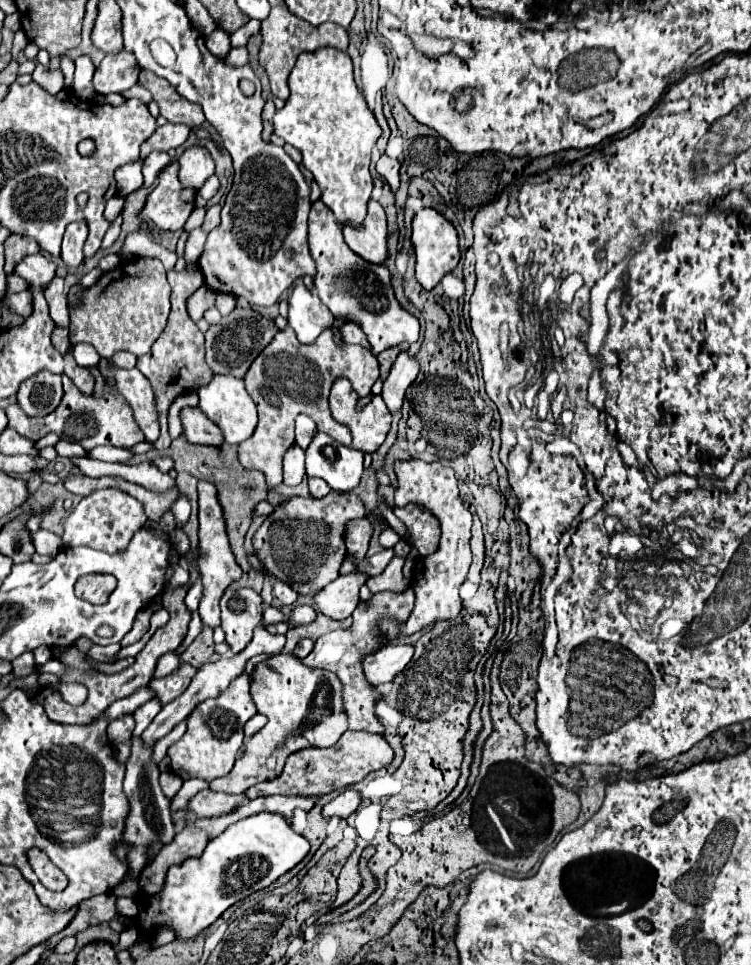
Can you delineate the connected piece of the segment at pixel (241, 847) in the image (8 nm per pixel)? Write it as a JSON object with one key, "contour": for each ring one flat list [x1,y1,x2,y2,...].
{"contour":[[262,812,242,818,228,826,220,836,212,838,200,858,190,858,184,864,172,866,162,892,150,898,138,896,138,926,144,930,170,926,176,930,178,938,194,938,216,922,224,910,270,886,300,864,308,852,308,840,294,832,284,816]]}

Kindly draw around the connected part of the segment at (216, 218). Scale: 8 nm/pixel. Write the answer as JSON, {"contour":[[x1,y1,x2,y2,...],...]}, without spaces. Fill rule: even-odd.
{"contour":[[210,206,210,208,208,208,206,218,204,218,204,224,202,224,202,228,204,228,206,232,210,232,212,228,216,228,216,226,220,224,221,209,221,206]]}

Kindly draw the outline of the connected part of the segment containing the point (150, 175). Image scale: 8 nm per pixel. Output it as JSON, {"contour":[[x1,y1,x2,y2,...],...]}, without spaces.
{"contour":[[152,152,152,154,146,158,144,168,142,168,142,172,144,172,144,184,142,184,142,186,152,186,156,174,158,174,164,166,168,166,170,162,172,162,172,158,170,158,168,152]]}

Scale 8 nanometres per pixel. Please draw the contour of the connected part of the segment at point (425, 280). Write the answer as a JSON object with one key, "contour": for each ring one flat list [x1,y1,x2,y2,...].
{"contour":[[422,208,414,216,414,222,412,222,412,244,414,244,414,252,416,252,416,278,422,284,422,288,426,288,426,290,432,290,460,262,458,232,434,208]]}

